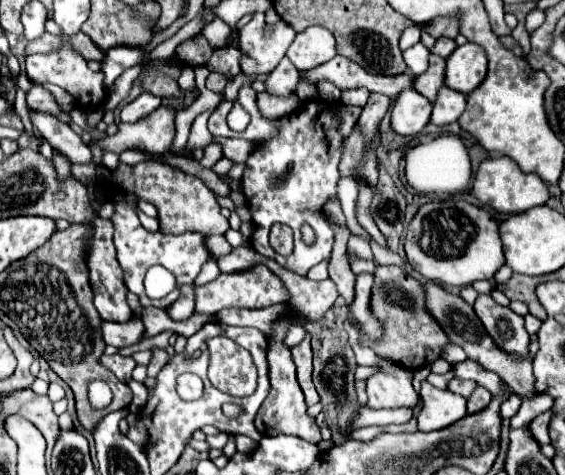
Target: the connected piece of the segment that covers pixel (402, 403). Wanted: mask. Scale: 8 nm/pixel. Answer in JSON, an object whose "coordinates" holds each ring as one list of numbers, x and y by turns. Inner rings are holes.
{"coordinates":[[349,317,345,321,345,329,349,333,349,343,355,351,355,357,357,357,357,365,365,365,365,367,377,367,377,373,373,373,369,379,367,379,367,395,369,395,369,401,367,401,367,407,371,409,393,409,393,407,415,407,417,403,417,393,413,389,413,371,407,371,387,359,381,359,377,357,371,349,367,347,361,347,357,343,357,329,353,329,349,325]]}

